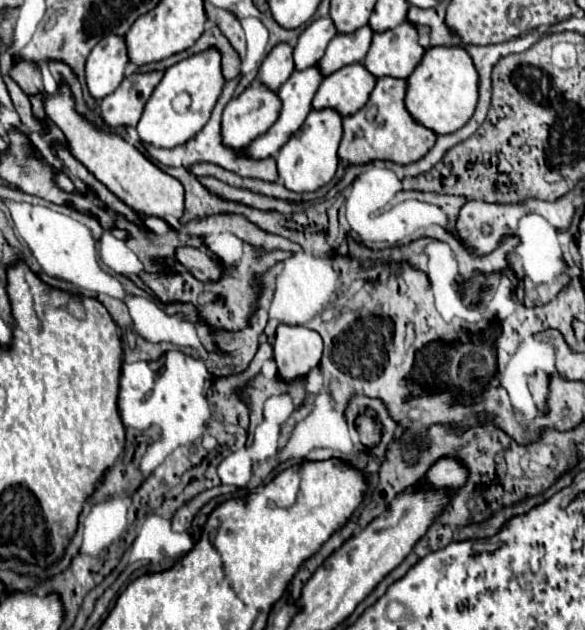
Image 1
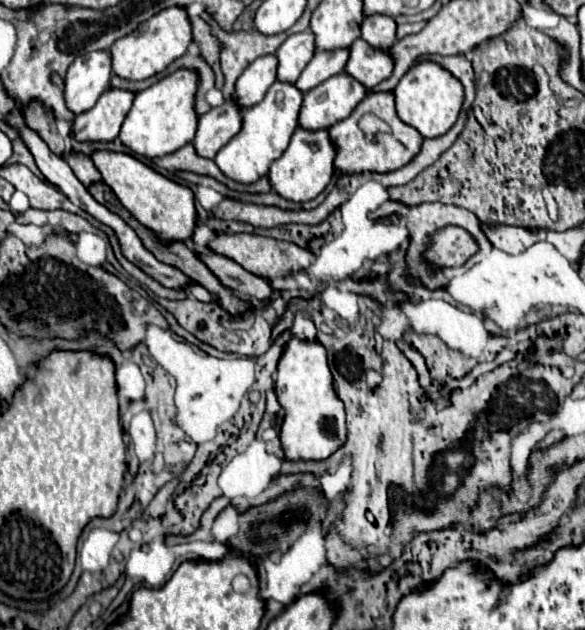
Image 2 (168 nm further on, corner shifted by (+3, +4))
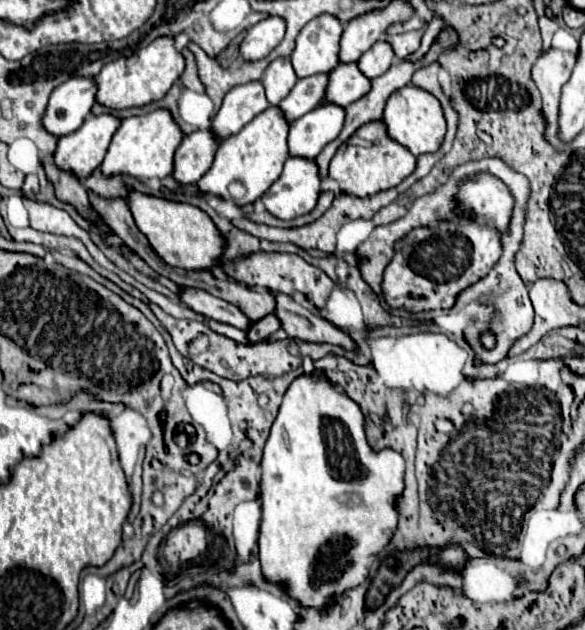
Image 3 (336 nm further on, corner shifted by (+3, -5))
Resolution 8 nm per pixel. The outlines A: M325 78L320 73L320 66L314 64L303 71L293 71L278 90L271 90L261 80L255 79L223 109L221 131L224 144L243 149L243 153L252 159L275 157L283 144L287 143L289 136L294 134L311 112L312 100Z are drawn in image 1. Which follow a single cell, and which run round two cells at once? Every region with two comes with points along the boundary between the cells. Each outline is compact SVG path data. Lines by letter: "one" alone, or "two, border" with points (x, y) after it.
A: two, border (278, 90), (280, 103), (278, 117), (266, 132), (253, 139), (243, 149)

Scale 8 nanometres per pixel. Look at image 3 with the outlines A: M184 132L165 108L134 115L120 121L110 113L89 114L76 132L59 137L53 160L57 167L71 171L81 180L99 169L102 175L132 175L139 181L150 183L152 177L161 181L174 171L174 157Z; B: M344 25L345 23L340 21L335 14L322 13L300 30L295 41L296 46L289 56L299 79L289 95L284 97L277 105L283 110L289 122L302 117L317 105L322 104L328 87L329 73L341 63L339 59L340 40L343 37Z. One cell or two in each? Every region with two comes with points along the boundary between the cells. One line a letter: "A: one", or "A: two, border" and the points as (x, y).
A: two, border (121, 121), (111, 137), (99, 168)
B: two, border (328, 73), (317, 72), (299, 78)

